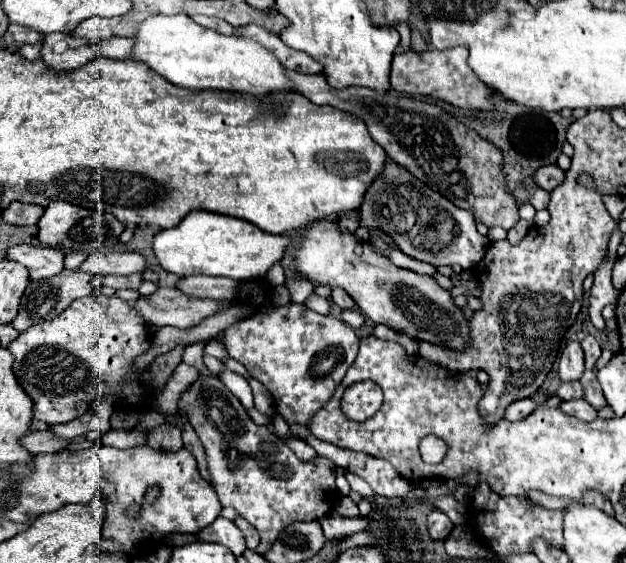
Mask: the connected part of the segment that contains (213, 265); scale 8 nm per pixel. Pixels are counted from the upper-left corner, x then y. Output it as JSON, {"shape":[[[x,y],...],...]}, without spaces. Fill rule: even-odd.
{"shape":[[[215,212],[187,214],[175,228],[159,230],[153,236],[153,252],[163,270],[177,276],[207,274],[233,280],[251,280],[265,276],[265,272],[283,258],[287,244],[287,236],[267,234],[251,222]]]}

